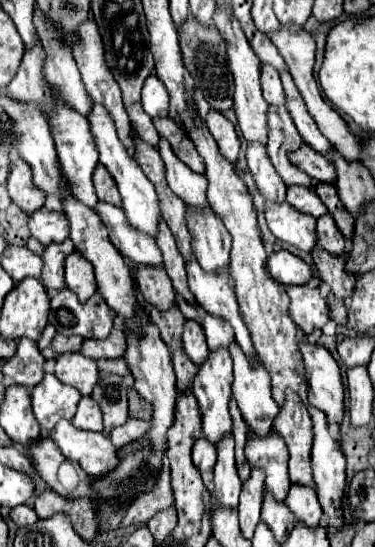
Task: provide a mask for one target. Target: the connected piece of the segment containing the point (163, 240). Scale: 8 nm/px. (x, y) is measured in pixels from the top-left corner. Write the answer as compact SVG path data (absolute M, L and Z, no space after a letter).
M165 220L159 222L159 236L155 236L161 252L163 252L163 266L173 282L173 288L177 294L181 294L189 304L195 304L195 296L191 296L191 290L187 286L187 274L185 274L185 260L173 240L171 230L167 228Z

